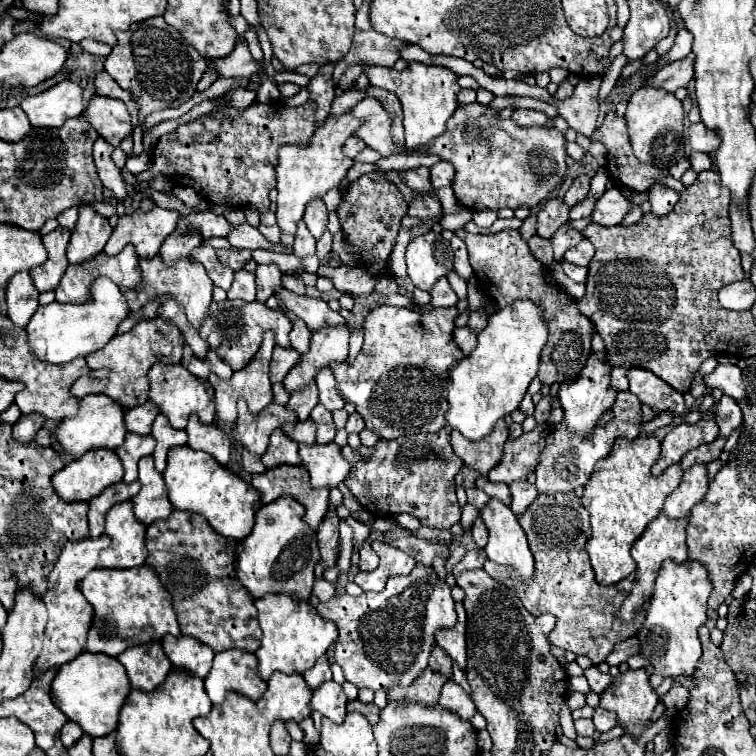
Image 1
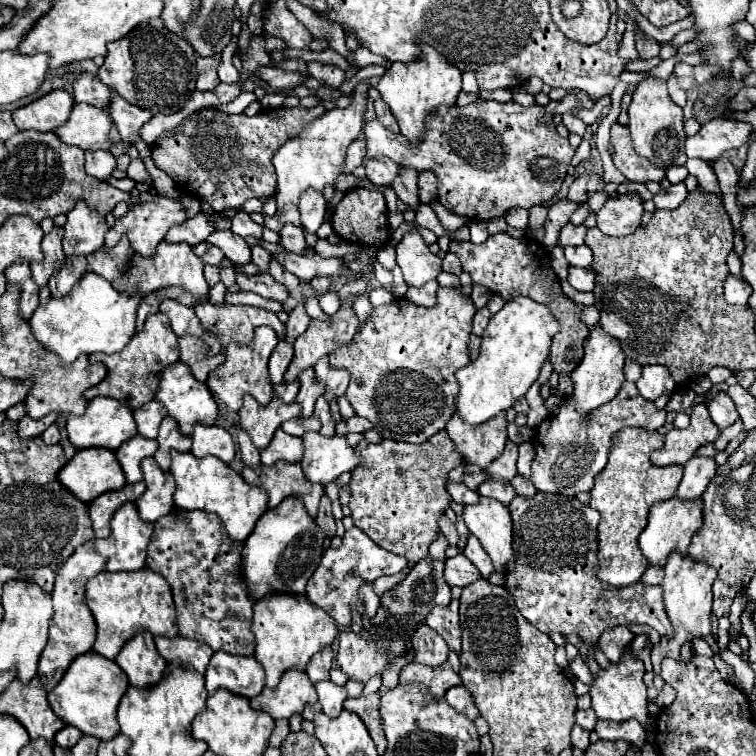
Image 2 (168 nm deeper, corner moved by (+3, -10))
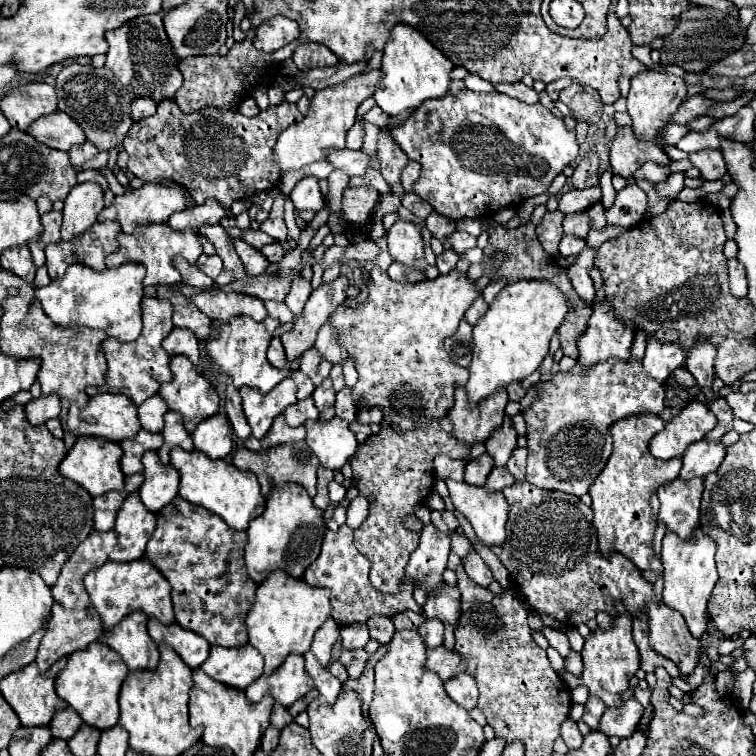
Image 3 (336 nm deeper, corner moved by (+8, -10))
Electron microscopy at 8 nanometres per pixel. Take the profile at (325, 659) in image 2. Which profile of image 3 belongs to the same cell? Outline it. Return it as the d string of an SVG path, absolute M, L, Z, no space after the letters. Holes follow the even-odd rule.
M328 618L328 622L314 634L314 642L312 642L310 652L316 656L316 660L324 668L332 660L332 646L334 646L338 634L340 634L340 626L332 618Z

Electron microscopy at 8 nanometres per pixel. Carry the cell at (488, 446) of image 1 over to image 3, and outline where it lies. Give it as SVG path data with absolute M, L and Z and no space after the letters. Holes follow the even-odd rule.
M456 388L456 402L452 410L448 410L448 418L452 420L452 436L470 446L478 442L486 442L494 430L500 428L504 420L504 408L508 404L506 390L488 398L488 402L480 402L480 406L468 406L464 388Z

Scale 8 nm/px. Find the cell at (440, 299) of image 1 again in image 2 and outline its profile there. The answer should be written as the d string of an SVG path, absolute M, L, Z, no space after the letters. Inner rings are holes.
M437 280L427 282L427 284L421 286L421 288L415 288L415 286L407 286L407 288L409 288L409 290L407 290L405 298L409 298L411 302L415 302L415 304L419 304L419 306L425 306L425 308L431 308L431 306L435 304L435 292L437 292L437 288L439 288Z

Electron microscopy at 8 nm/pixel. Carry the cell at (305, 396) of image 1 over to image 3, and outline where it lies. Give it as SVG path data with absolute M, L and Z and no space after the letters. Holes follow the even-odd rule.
M314 348L308 350L308 354L302 354L302 356L300 356L300 370L302 370L316 386L320 386L320 384L328 378L330 368L332 368L332 364L330 364L330 362L324 362L324 358L320 358Z

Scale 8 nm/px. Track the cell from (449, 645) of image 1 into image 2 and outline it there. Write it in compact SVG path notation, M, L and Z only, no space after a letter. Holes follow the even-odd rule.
M451 600L451 604L445 608L435 606L429 612L429 618L425 618L425 624L431 626L439 636L443 636L443 640L451 650L461 652L461 628L459 628L457 610L459 610L459 600Z

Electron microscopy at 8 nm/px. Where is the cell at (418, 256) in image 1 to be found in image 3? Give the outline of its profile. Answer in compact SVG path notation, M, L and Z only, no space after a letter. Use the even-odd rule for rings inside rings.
M398 220L388 230L386 240L388 240L388 250L390 250L392 260L420 272L428 268L428 262L424 258L424 242L416 224Z

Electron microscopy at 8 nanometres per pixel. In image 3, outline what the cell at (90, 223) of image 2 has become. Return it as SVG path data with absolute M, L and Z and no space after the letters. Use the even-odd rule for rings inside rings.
M94 182L76 184L68 198L64 200L64 222L62 222L62 240L70 242L82 236L98 220L102 212L102 190Z

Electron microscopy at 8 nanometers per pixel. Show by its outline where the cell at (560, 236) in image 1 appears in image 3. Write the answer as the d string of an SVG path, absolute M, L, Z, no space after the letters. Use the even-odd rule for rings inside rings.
M586 212L580 214L568 214L564 218L564 234L572 234L578 238L586 238L590 230L590 218L586 216Z

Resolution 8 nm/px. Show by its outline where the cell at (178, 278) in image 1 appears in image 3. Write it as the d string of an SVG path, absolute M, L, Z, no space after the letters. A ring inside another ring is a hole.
M168 224L164 226L148 226L148 230L136 230L136 234L120 234L118 236L120 242L120 250L116 254L110 254L106 258L106 266L108 268L118 268L126 262L138 262L142 266L146 266L146 278L144 278L144 286L160 286L160 284L180 284L182 282L182 274L174 268L174 258L182 256L188 260L190 266L196 264L198 256L202 254L202 246L198 242L198 234L196 232L176 232L172 228L168 228Z

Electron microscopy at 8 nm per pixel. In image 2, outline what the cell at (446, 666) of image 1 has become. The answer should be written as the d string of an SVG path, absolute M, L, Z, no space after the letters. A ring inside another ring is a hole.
M421 624L419 630L413 634L413 648L415 660L425 664L443 664L449 652L445 640L435 630L429 630L429 626L425 624Z

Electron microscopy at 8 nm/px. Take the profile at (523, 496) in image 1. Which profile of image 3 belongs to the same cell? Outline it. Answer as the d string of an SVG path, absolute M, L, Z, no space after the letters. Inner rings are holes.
M516 448L512 452L512 458L508 460L506 468L516 478L516 482L524 482L524 478L526 478L526 448Z

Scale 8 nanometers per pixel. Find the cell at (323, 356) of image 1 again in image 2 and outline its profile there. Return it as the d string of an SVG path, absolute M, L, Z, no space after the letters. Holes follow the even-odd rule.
M341 304L341 308L329 316L329 320L311 320L305 334L293 344L295 356L285 372L285 382L293 382L301 370L315 366L315 362L331 354L337 346L351 342L353 334L359 328L359 320L351 304Z

